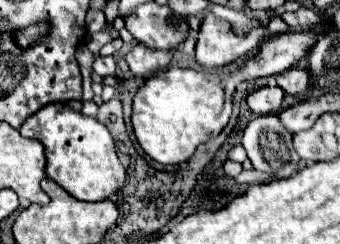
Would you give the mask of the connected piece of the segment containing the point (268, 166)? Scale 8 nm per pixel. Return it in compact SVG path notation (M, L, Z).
M262 116L262 118L252 120L244 130L242 146L244 146L252 166L260 172L272 174L272 178L290 178L298 170L300 156L292 148L292 136L288 130L282 128L282 124L278 122L276 116Z

